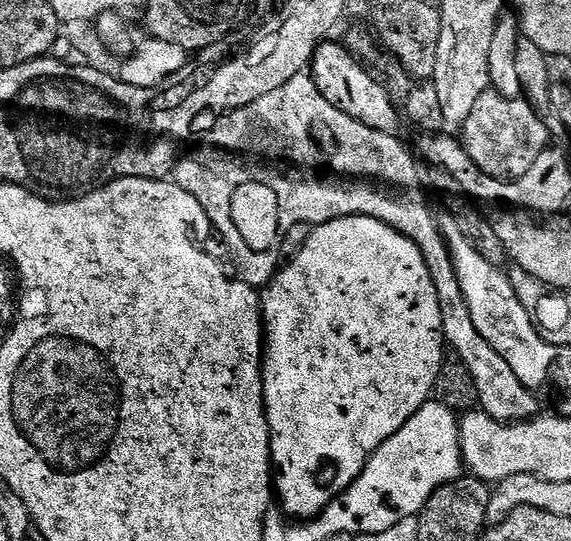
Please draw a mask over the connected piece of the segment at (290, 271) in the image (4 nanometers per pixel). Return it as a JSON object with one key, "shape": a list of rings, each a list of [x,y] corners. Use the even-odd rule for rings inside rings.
{"shape":[[[337,217],[334,221],[311,228],[304,247],[300,247],[297,255],[289,258],[275,273],[269,285],[265,286],[260,304],[264,322],[262,400],[266,403],[266,422],[270,428],[270,455],[277,473],[276,497],[277,500],[278,497],[282,500],[281,508],[291,518],[313,519],[330,506],[331,501],[341,498],[346,488],[366,470],[374,452],[389,437],[396,435],[396,431],[400,431],[400,427],[404,427],[404,423],[412,419],[412,415],[416,415],[416,411],[425,401],[431,400],[436,375],[440,375],[440,367],[444,363],[440,299],[436,299],[436,287],[430,268],[416,243],[400,235],[400,231],[371,217]]]}

